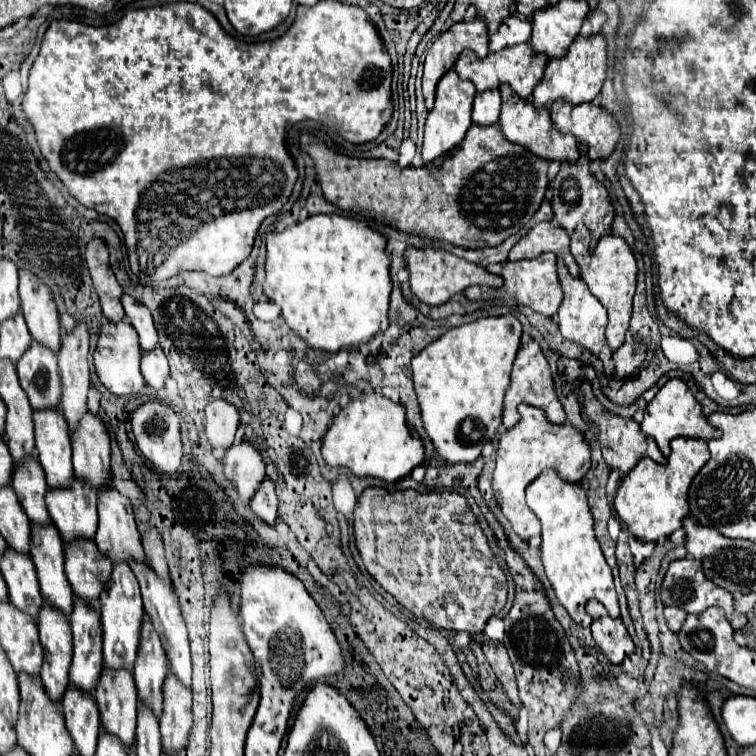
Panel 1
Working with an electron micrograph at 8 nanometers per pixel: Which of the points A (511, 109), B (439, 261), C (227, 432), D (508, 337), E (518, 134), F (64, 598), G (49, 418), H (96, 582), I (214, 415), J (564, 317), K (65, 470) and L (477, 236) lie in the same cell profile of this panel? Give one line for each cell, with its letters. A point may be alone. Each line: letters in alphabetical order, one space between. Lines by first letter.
A E
B
C I
D
F
G K
H
J
L

